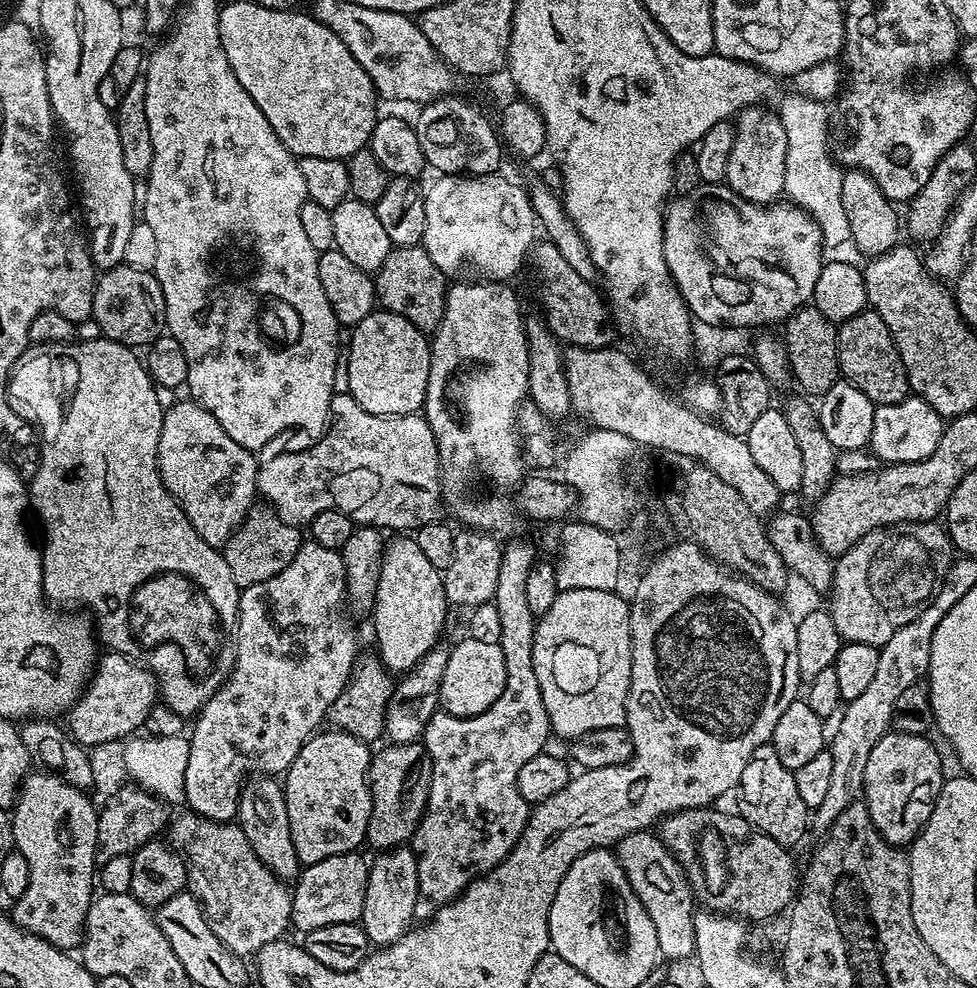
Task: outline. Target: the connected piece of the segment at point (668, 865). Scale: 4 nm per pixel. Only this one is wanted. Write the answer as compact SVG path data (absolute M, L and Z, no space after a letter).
M655 831L635 832L622 838L614 848L620 860L622 870L646 914L650 914L650 922L654 922L654 934L658 934L658 946L661 957L668 960L684 960L696 951L694 942L694 918L698 905L692 895L692 888L682 865L672 856Z

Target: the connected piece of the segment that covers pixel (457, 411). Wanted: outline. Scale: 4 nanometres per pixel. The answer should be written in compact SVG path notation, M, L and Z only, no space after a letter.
M483 282L484 284L455 284L448 289L444 317L439 328L436 329L430 340L432 361L430 362L430 378L426 386L426 398L422 415L428 421L430 430L436 439L438 446L438 458L440 459L440 499L446 512L453 516L451 519L457 525L468 530L479 530L489 534L500 534L500 531L511 522L512 516L508 513L508 500L504 495L508 491L516 490L526 476L524 470L525 457L522 455L522 437L516 426L516 413L520 405L528 396L528 350L527 334L524 332L525 317L520 314L520 300L508 289L504 282Z

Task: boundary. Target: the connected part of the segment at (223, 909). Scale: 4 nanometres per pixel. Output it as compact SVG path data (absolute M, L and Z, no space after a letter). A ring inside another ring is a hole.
M195 814L180 816L171 821L171 843L182 853L185 864L188 865L188 883L193 896L197 897L205 909L213 912L207 913L210 930L223 942L231 952L241 958L251 957L259 952L262 946L281 939L284 931L289 931L292 919L292 893L289 885L280 880L269 868L254 854L246 834L236 822L221 822L207 820Z

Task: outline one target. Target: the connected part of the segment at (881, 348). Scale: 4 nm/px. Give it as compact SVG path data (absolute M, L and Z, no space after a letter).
M859 312L854 314L854 318L839 325L836 349L840 359L840 376L858 390L862 390L862 394L866 394L866 398L870 398L873 404L902 402L910 395L902 358L894 346L890 330L886 330L886 322L882 322L877 312Z

